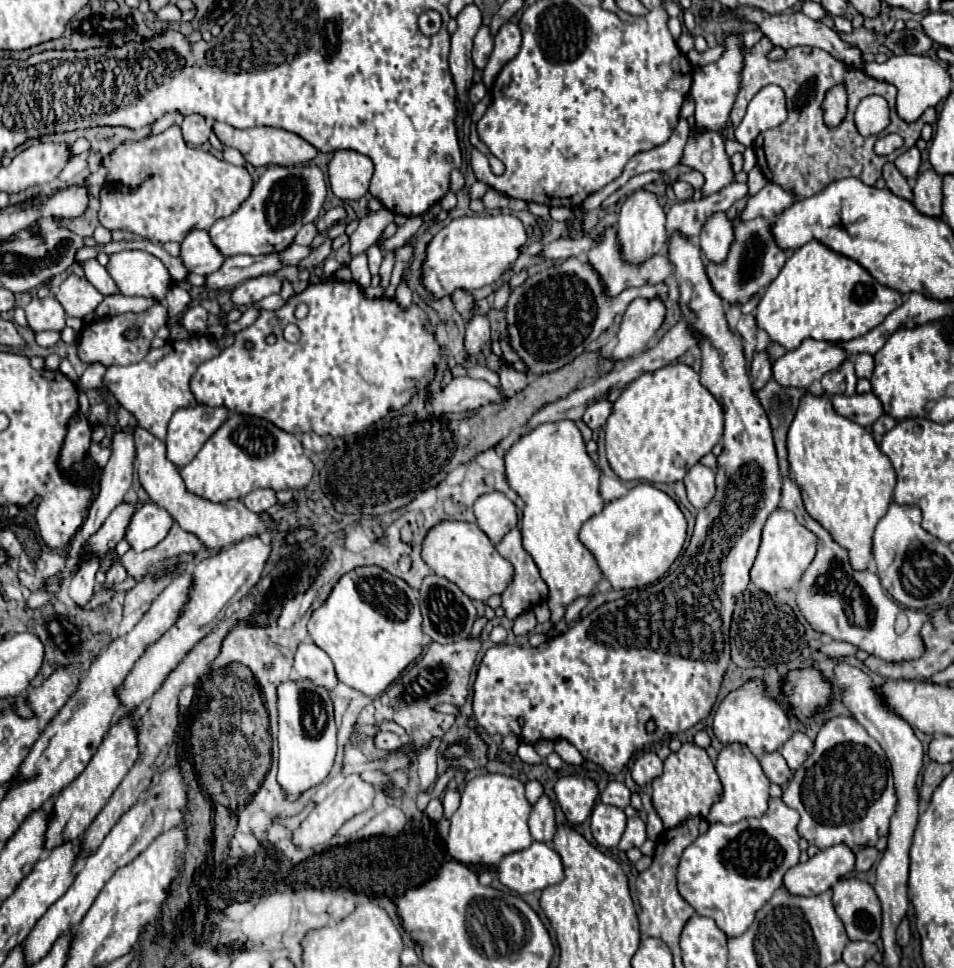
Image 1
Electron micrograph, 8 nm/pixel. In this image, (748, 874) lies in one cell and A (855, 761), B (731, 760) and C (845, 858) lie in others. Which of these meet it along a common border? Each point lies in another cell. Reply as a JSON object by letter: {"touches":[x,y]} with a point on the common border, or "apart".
{"A":{"touches":[798,815]},"B":{"touches":[743,818]},"C":{"touches":[786,872]}}

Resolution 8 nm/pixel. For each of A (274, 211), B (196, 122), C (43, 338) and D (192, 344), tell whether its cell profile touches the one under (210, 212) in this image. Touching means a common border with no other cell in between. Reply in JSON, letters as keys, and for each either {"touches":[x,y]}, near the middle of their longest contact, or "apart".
{"A":{"touches":[234,210]},"B":{"touches":[185,140]},"C":"apart","D":"apart"}

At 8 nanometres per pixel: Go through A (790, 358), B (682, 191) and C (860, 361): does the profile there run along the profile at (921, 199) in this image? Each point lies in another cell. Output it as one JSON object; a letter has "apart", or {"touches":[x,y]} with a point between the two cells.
{"A":"apart","B":"apart","C":"apart"}

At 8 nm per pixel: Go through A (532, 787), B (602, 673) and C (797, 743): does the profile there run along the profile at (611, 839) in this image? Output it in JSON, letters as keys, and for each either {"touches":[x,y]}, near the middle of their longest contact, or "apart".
{"A":"apart","B":"apart","C":"apart"}

